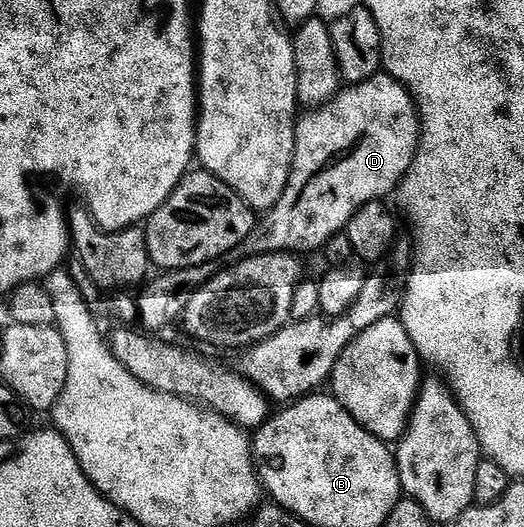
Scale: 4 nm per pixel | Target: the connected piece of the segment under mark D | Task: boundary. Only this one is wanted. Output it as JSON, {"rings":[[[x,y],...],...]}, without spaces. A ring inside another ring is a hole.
{"rings":[[[384,72],[372,74],[365,82],[354,82],[346,85],[337,91],[328,102],[318,105],[310,114],[302,113],[298,117],[295,125],[295,152],[293,153],[293,167],[289,173],[289,183],[283,192],[283,196],[275,203],[272,210],[260,219],[259,229],[255,238],[261,241],[260,249],[265,252],[298,252],[297,250],[317,250],[320,251],[331,241],[336,234],[342,233],[348,227],[350,220],[355,216],[355,212],[368,202],[381,202],[389,193],[396,191],[405,178],[405,174],[411,168],[413,158],[417,154],[417,142],[421,139],[421,119],[417,112],[417,103],[413,101],[413,96],[409,89],[402,82],[397,82],[392,76]]]}

